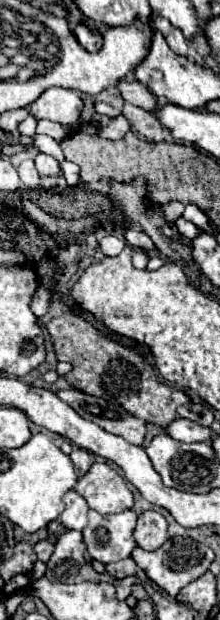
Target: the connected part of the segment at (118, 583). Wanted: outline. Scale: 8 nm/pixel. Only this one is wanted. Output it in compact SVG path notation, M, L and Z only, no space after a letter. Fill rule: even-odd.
M125 577L125 579L115 579L113 581L113 585L117 589L117 599L119 601L125 601L129 597L133 583L135 583L135 577Z

